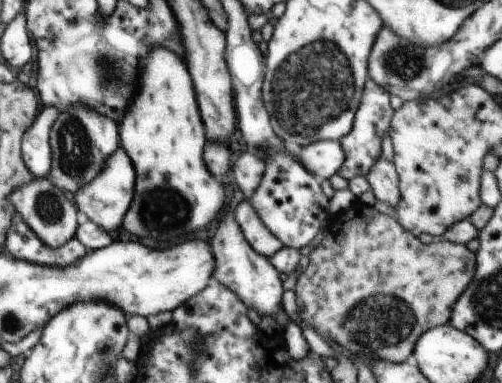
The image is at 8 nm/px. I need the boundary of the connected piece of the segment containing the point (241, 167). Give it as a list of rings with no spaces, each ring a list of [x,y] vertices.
[[[244,151],[234,157],[232,163],[232,172],[234,180],[244,193],[246,199],[249,199],[253,192],[256,192],[261,183],[265,171],[265,164],[256,156],[256,154]]]

